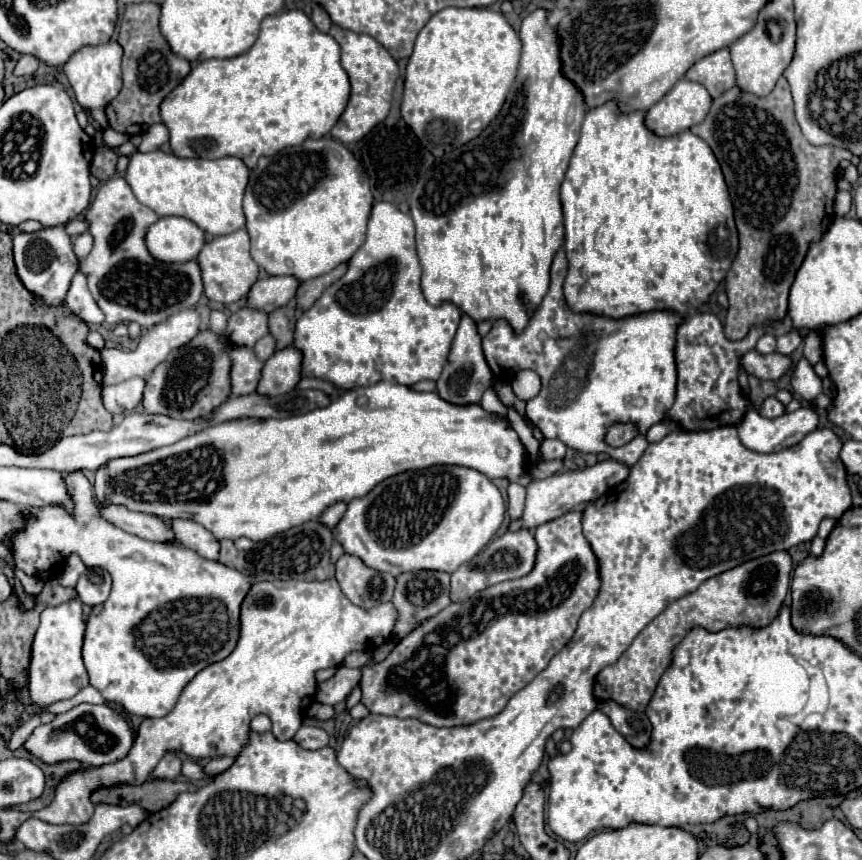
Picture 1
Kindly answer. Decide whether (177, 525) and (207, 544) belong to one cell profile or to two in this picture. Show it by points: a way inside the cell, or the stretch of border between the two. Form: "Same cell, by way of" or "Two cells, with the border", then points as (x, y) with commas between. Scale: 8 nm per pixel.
Same cell, by way of (196, 540)

